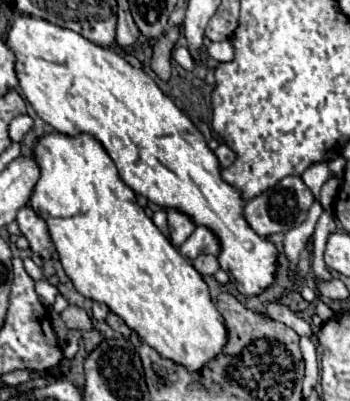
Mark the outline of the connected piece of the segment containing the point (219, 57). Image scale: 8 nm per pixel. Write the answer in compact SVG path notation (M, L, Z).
M220 41L220 43L210 43L210 47L206 49L206 53L216 59L216 61L222 61L222 63L228 63L232 61L234 57L234 49L232 49L232 43L230 41Z

